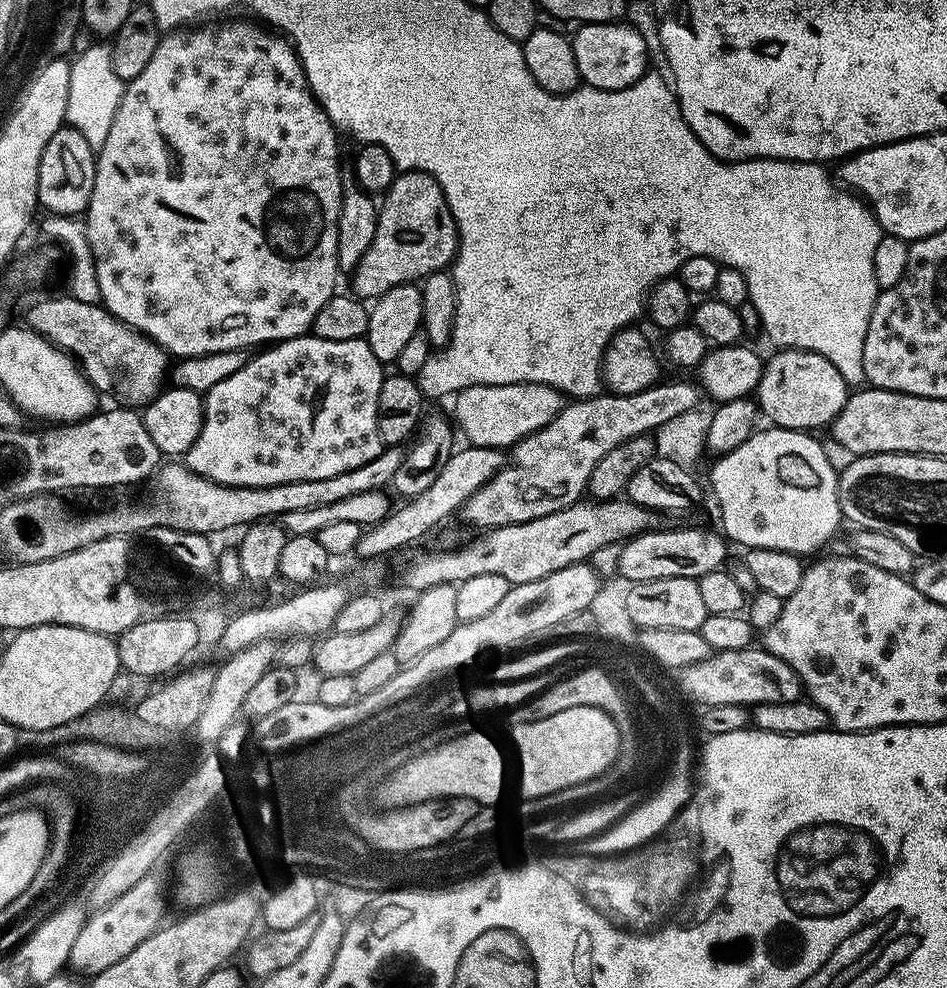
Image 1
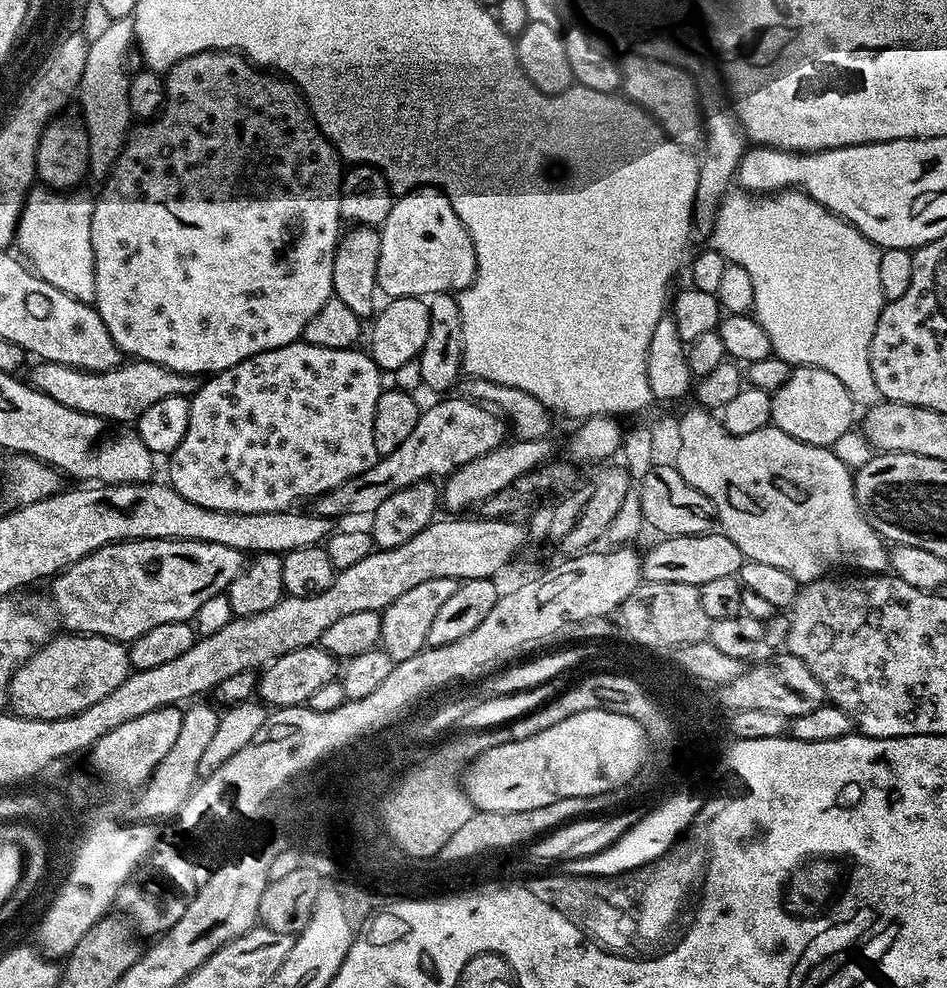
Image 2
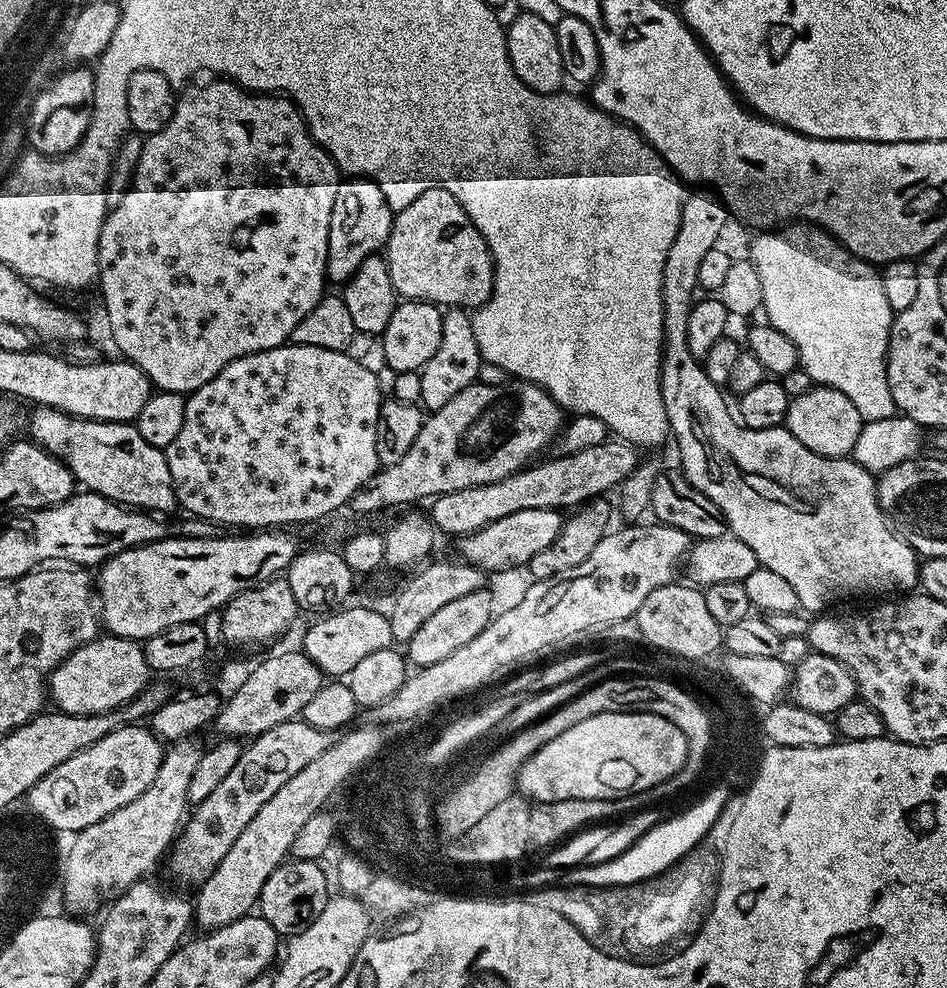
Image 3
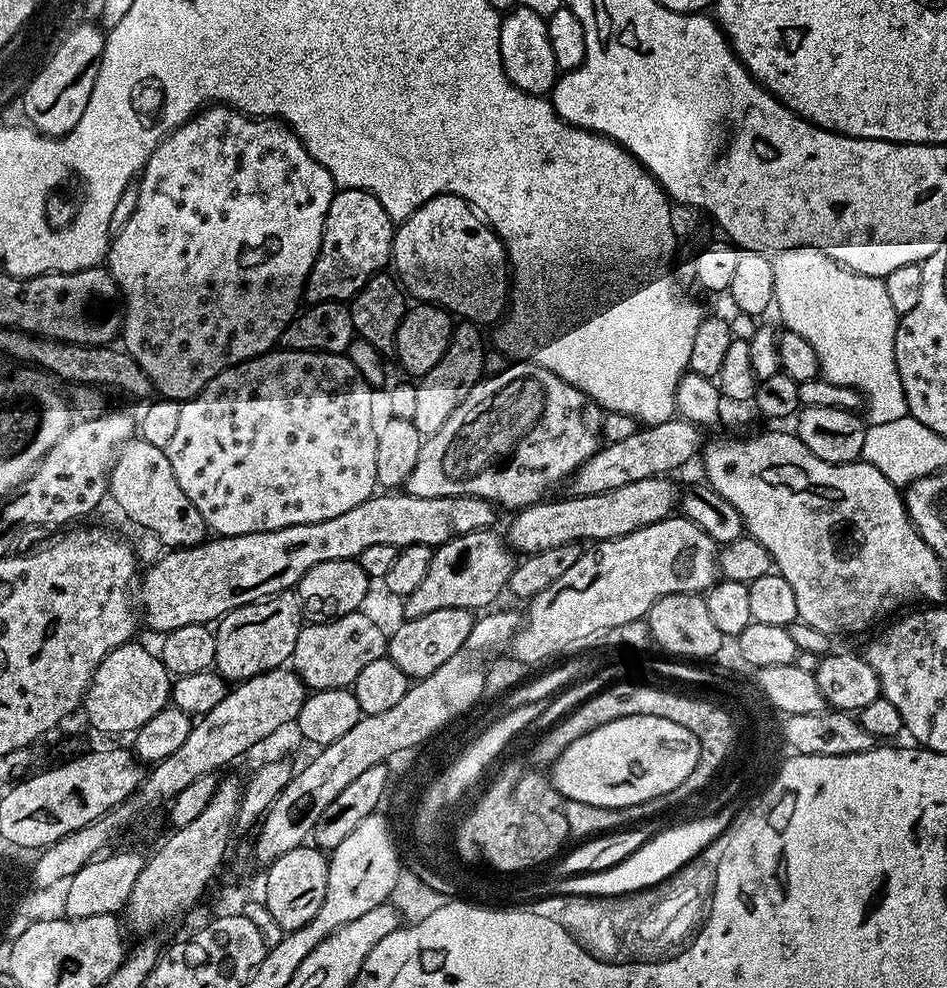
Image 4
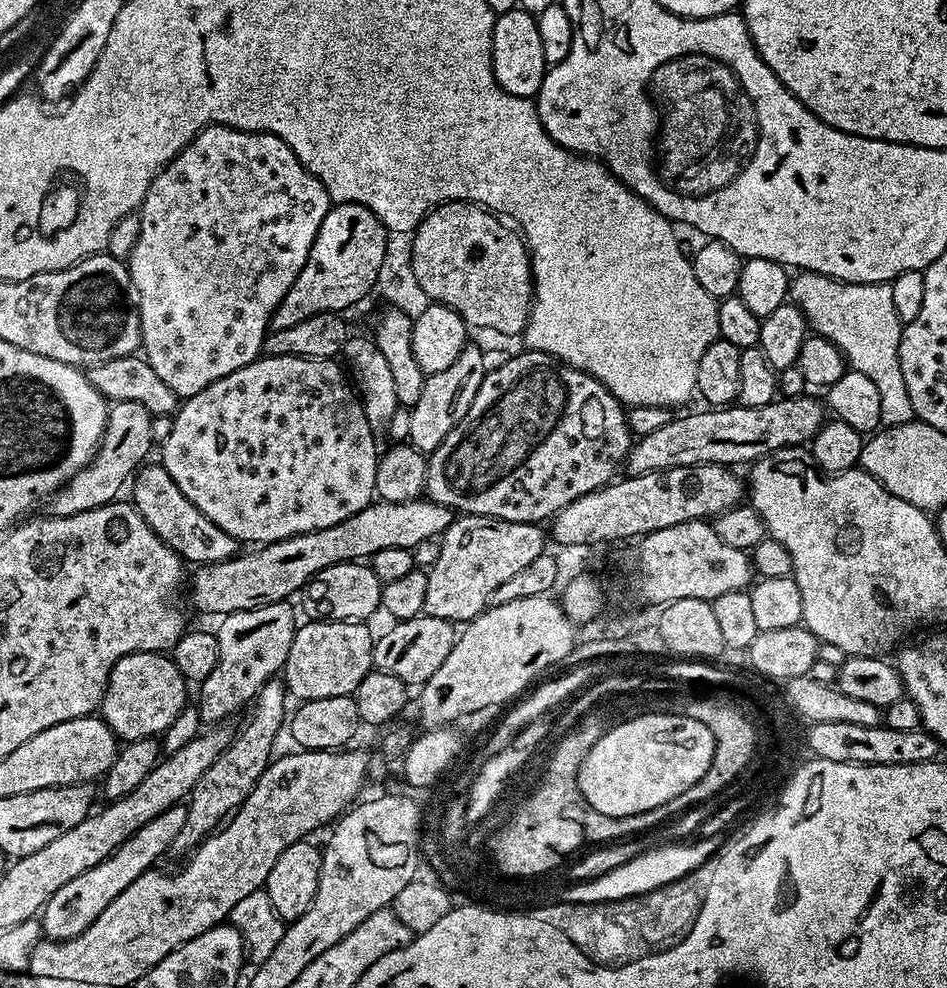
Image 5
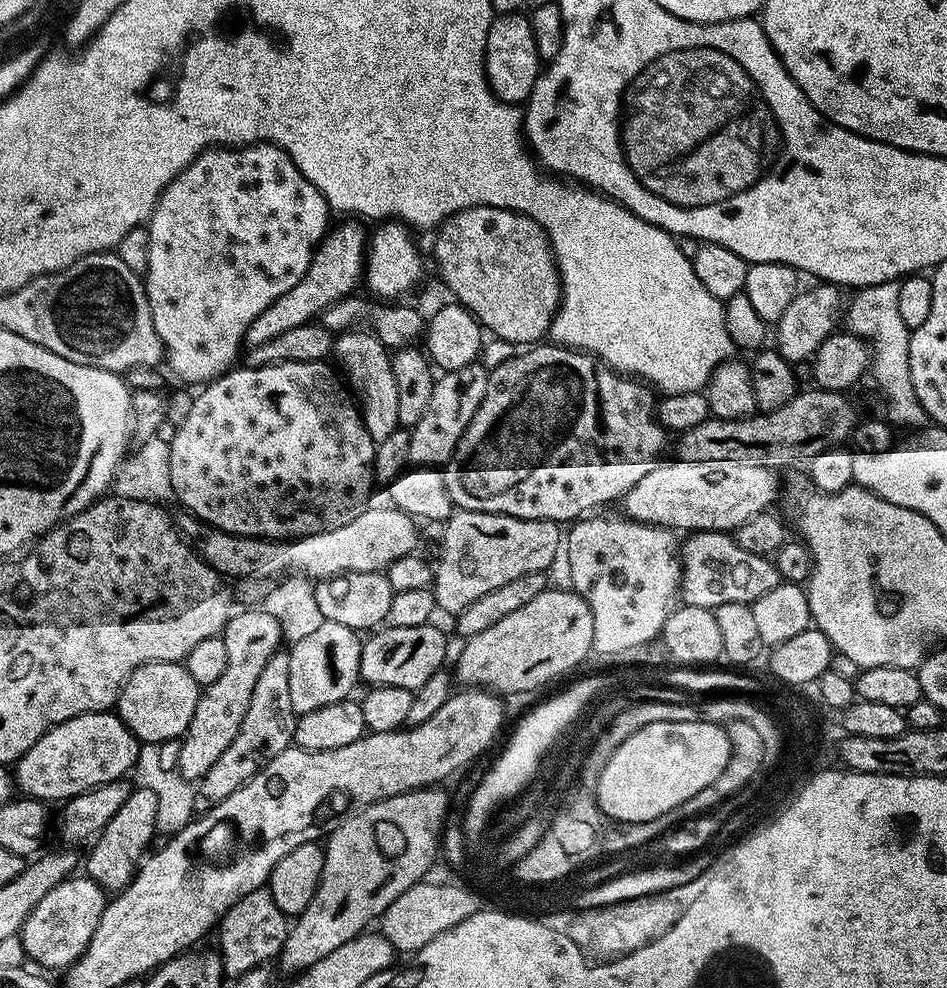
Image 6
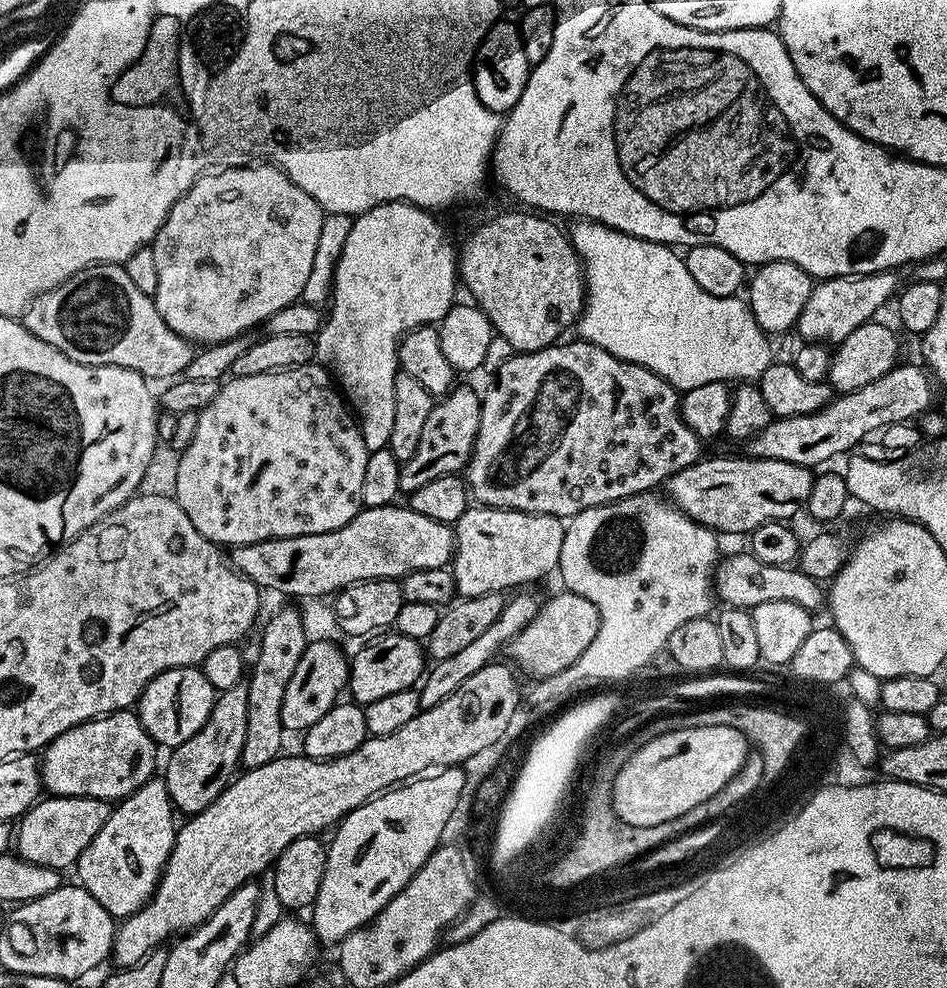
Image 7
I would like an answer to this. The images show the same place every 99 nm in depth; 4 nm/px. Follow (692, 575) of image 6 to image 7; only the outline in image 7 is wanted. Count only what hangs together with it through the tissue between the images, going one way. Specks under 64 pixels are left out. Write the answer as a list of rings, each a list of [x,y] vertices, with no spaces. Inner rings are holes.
[[[748,550],[737,556],[727,556],[714,569],[714,592],[719,599],[720,596],[724,599],[725,605],[750,610],[754,606],[762,606],[762,602],[794,602],[810,613],[825,607],[826,592],[821,581],[802,574],[799,567],[758,562],[758,558],[754,558]]]

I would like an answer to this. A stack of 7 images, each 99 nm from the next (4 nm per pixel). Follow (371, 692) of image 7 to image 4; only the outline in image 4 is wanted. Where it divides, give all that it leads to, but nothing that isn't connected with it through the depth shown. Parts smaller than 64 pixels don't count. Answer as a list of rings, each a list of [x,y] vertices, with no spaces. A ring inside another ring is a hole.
[[[443,608],[425,616],[405,619],[396,633],[389,635],[387,659],[392,660],[409,678],[423,678],[434,674],[446,658],[454,658],[466,642],[474,623],[474,616],[467,608]]]

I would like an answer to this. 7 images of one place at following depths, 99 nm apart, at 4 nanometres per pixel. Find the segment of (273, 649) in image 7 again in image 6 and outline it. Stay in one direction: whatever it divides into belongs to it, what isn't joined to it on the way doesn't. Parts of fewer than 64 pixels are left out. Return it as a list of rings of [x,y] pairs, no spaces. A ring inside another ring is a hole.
[[[287,651],[275,652],[266,662],[262,674],[258,674],[258,682],[254,686],[254,698],[250,698],[250,707],[246,710],[246,718],[242,718],[242,726],[238,726],[238,734],[234,734],[234,742],[226,746],[226,751],[210,770],[201,778],[196,787],[196,812],[207,812],[218,802],[230,798],[234,790],[238,790],[260,769],[265,768],[278,754],[282,754],[293,743],[292,735],[296,729],[298,714],[290,703],[290,656]]]

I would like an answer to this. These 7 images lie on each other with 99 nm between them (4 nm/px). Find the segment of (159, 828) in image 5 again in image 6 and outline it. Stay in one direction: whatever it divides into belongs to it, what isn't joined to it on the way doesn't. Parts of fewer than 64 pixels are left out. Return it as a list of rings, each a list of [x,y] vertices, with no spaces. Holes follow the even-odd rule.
[[[69,878],[54,886],[32,913],[24,919],[24,927],[18,935],[24,943],[24,955],[41,969],[67,969],[68,965],[83,954],[90,946],[90,938],[94,938],[94,930],[98,930],[98,922],[104,913],[106,892],[95,881],[89,878]]]

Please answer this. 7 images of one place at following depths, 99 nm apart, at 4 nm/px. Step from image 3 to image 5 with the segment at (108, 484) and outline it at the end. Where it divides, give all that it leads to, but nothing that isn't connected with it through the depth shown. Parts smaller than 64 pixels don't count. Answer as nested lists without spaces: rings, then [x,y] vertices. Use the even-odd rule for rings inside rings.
[[[152,463],[137,471],[134,477],[136,489],[131,496],[142,518],[146,518],[150,530],[154,530],[154,534],[158,534],[166,546],[174,549],[181,560],[192,566],[222,562],[237,555],[237,540],[226,534],[226,530],[218,530],[218,526],[214,526],[214,522],[210,522],[210,518],[206,518],[206,514],[202,514],[202,510],[198,510],[198,506],[194,506],[186,494],[182,494],[182,490],[178,490],[174,478],[166,474],[163,464]]]

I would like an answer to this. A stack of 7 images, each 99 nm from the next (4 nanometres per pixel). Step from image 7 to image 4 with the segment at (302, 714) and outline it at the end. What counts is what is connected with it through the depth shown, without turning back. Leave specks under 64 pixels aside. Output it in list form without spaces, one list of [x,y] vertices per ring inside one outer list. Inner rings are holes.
[[[351,612],[326,623],[303,625],[290,662],[309,689],[348,688],[356,683],[363,667],[387,655],[387,637],[362,612]]]

